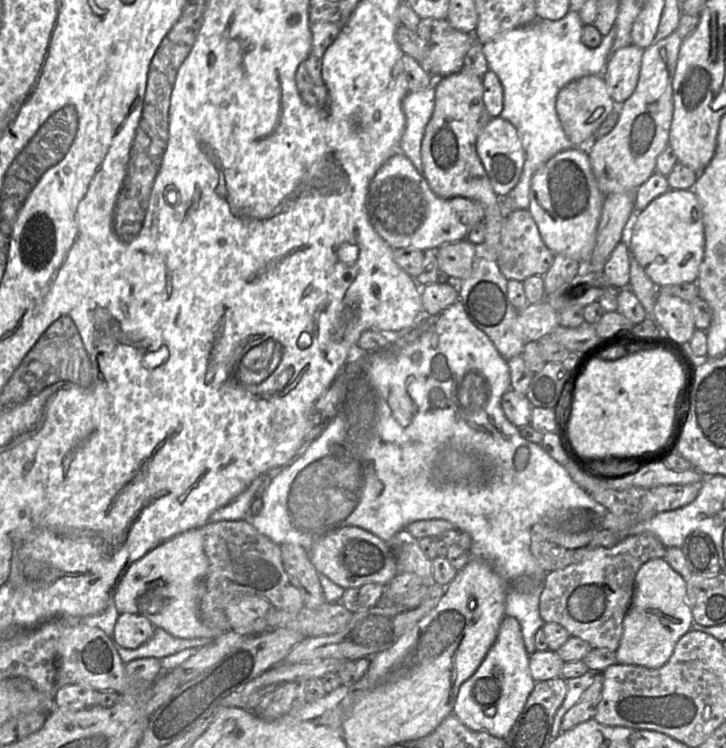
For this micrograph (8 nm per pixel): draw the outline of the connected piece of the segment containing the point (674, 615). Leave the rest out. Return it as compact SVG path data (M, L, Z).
M663 558L650 559L639 568L630 606L623 619L623 631L617 664L633 664L648 669L662 667L670 658L678 640L693 624L686 600L686 581Z

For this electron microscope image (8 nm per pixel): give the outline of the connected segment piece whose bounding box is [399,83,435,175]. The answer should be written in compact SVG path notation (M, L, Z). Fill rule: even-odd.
M435 84L421 91L410 91L402 100L405 115L405 130L399 144L399 151L408 157L419 173L423 175L421 144L425 128L435 105Z

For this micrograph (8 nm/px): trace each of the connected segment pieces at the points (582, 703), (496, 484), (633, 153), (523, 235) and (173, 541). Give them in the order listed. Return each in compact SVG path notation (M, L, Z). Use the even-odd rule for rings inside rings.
M595 673L592 685L582 693L578 702L564 715L561 732L568 731L576 725L594 718L601 699L602 688L602 673Z
M458 299L433 320L426 332L404 349L381 348L358 352L349 358L341 374L343 396L336 416L321 435L287 466L257 477L234 500L213 512L209 521L246 520L272 542L295 544L308 551L318 539L343 527L360 527L387 542L412 522L447 520L455 529L471 536L471 557L490 563L508 585L524 575L539 579L539 586L528 593L508 586L505 604L505 616L519 621L525 648L529 655L533 654L536 651L535 634L545 624L540 616L539 604L548 572L530 551L531 527L550 510L581 507L604 514L606 509L581 489L567 470L539 444L523 438L519 428L507 419L501 400L511 387L508 362L490 338L471 322ZM445 447L487 456L493 463L491 482L483 487L435 482L432 468L437 455ZM266 482L263 510L252 516L251 504Z
M675 32L643 50L638 83L632 95L619 106L619 118L614 128L605 136L586 145L592 172L599 190L609 194L634 192L655 173L656 158L668 145L668 136L673 114L672 82L679 50L683 39Z
M514 209L504 213L497 263L507 280L523 282L533 275L544 276L551 267L554 256L543 242L529 209Z
M200 528L182 532L151 549L123 573L112 600L121 613L144 616L178 638L212 638L222 635L206 626L200 618L200 600L209 561L204 551Z

